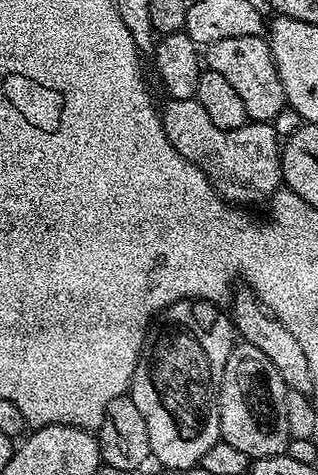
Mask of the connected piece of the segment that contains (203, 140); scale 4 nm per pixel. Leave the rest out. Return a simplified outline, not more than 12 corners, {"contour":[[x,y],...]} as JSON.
{"contour":[[166,98],[167,141],[233,205],[282,186],[272,122],[224,131]]}

